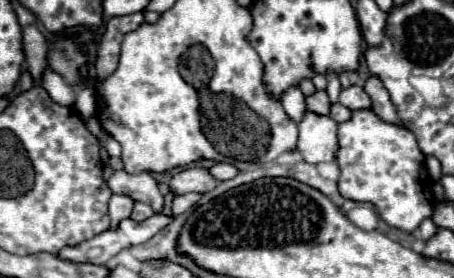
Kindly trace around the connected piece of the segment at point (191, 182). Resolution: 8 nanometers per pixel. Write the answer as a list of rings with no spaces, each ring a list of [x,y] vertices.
[[[189,167],[181,173],[177,173],[169,187],[173,195],[185,195],[185,193],[209,193],[219,185],[219,181],[209,173],[209,169],[203,167]]]

